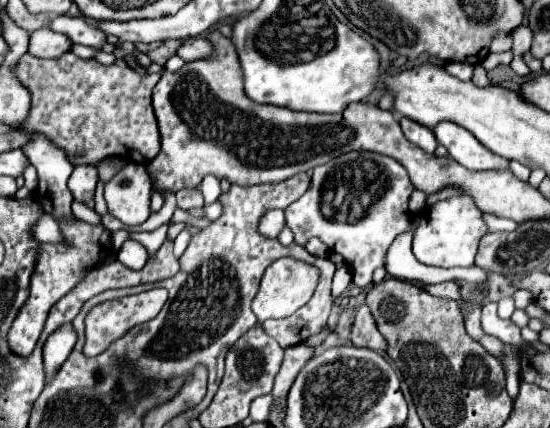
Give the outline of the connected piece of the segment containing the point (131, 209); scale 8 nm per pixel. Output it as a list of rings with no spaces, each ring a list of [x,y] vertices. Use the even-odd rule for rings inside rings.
[[[126,164],[106,186],[104,198],[108,212],[124,224],[136,226],[150,216],[152,184],[144,164]]]

